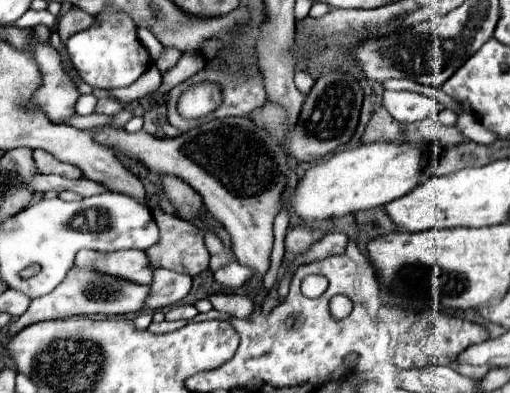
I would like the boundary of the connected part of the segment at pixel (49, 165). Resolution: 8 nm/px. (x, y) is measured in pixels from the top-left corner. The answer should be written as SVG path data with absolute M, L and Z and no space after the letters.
M43 149L33 151L33 161L35 161L35 167L39 173L57 173L57 175L63 175L67 179L79 179L81 177L81 171L75 165L63 163Z

